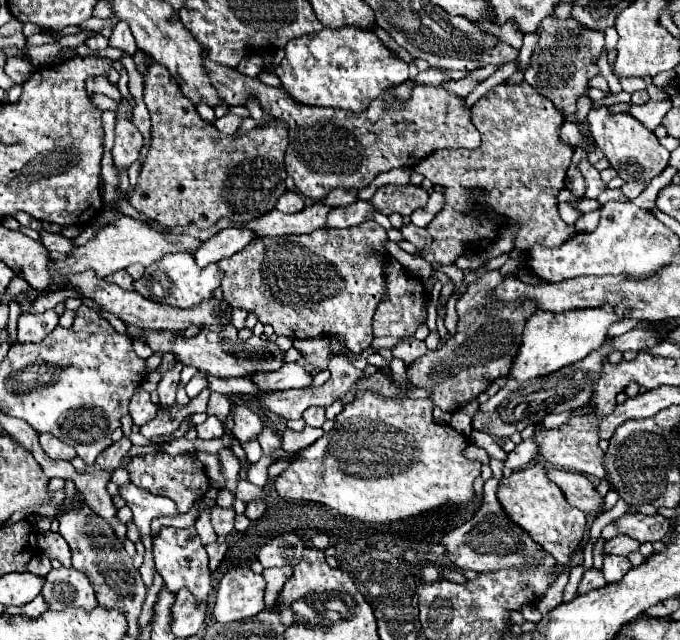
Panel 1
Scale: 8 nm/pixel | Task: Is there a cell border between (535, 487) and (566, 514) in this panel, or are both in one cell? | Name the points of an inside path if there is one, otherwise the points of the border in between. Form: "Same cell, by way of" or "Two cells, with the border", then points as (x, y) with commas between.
Same cell, by way of (550, 501)

